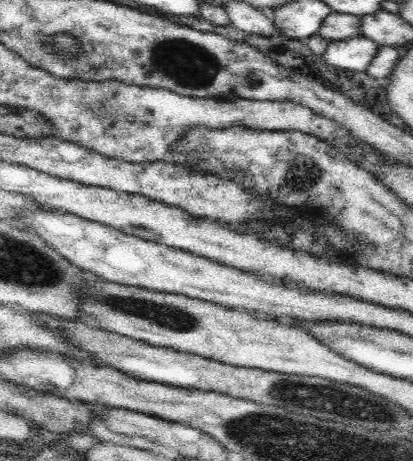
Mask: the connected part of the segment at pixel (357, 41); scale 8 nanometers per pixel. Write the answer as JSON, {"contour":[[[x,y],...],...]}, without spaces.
{"contour":[[[351,37],[347,41],[331,41],[323,53],[323,59],[337,67],[349,71],[367,71],[369,63],[377,55],[379,45],[367,37]]]}

